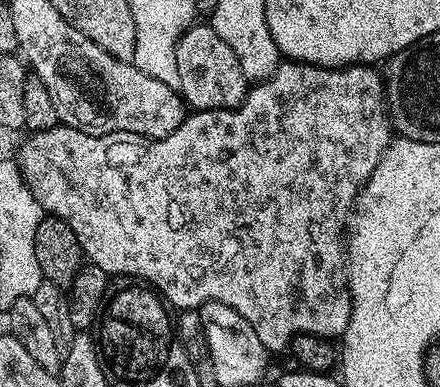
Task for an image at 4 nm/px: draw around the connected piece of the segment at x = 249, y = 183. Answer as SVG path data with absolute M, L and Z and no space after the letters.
M283 61L270 79L256 82L248 90L238 107L222 107L216 111L192 110L182 125L164 139L147 139L128 131L90 135L76 127L58 125L28 134L28 139L17 154L17 162L44 212L48 216L62 219L69 225L69 229L73 229L84 256L94 266L100 267L108 277L128 275L131 278L128 280L142 281L154 288L172 308L180 307L183 311L190 307L202 308L204 303L229 305L229 309L233 309L254 329L268 353L286 352L296 335L316 335L318 339L335 341L342 336L351 316L345 228L356 210L363 184L393 142L385 79L380 68L379 71L377 68L365 63L353 63L349 67L318 67L308 63Z

